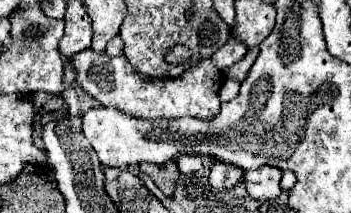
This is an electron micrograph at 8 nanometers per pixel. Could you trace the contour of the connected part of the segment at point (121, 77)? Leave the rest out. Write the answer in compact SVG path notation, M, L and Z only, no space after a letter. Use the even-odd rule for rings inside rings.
M92 48L78 52L70 58L70 64L76 70L76 84L88 92L92 98L96 98L102 106L114 106L120 112L144 118L144 120L158 120L158 118L180 118L180 116L192 116L200 120L212 120L220 112L220 98L218 90L224 82L224 74L212 64L212 60L202 60L196 68L190 68L180 78L148 78L142 76L126 56L108 56L96 54Z

